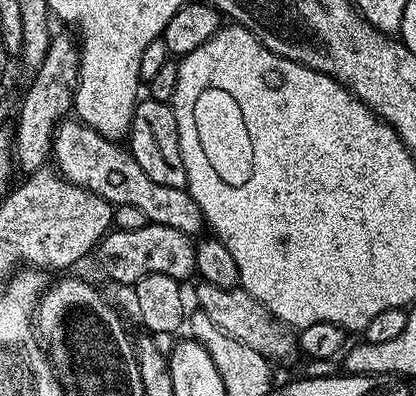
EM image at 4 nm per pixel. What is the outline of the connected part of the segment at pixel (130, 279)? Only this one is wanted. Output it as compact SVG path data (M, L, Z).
M149 223L142 230L109 231L94 249L96 264L108 280L116 284L135 286L146 274L166 274L184 282L196 270L196 246L193 237L170 226Z

